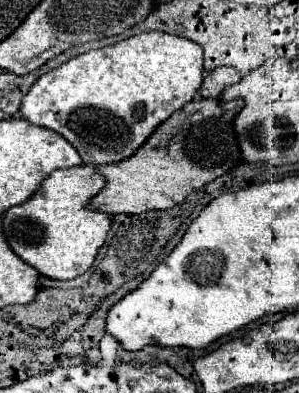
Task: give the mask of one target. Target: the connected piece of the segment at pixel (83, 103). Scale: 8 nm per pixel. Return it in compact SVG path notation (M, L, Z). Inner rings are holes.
M160 31L140 33L116 45L76 55L58 69L42 75L24 97L20 113L34 125L52 129L68 139L86 165L118 163L134 155L160 123L194 99L204 77L202 63L202 47L190 39Z

